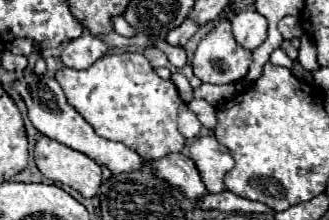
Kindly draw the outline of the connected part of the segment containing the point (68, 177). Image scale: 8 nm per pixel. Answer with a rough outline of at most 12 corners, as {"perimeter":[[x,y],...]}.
{"perimeter":[[39,136],[43,176],[85,198],[99,192],[101,166],[57,140]]}

